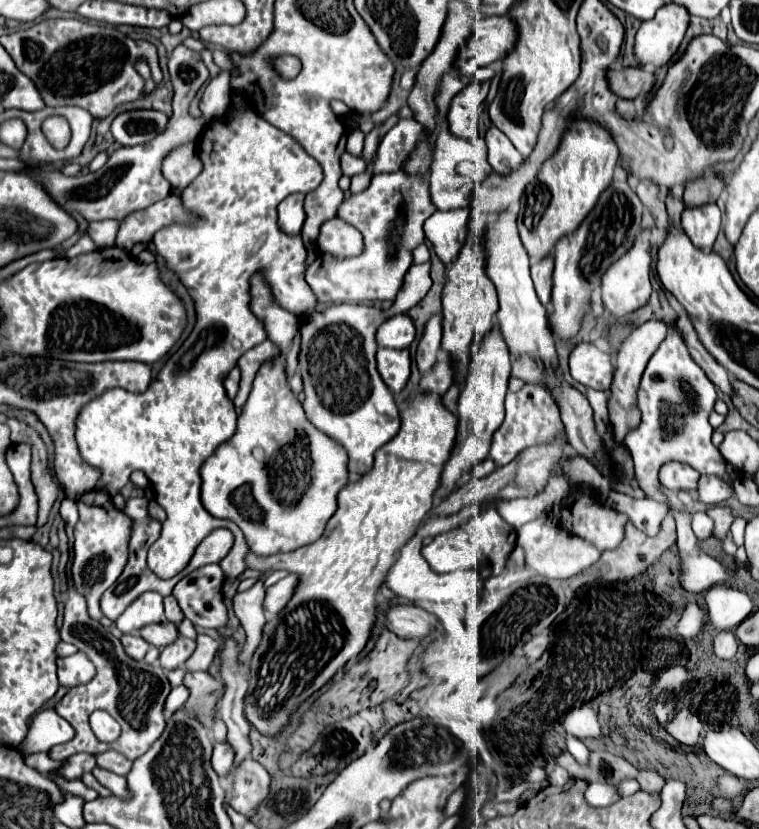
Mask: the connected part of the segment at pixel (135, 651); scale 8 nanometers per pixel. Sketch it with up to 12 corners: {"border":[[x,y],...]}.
{"border":[[122,635],[126,653],[140,661],[150,647],[140,635]]}

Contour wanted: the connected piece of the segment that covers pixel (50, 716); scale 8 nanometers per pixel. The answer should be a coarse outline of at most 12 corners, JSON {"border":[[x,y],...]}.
{"border":[[40,711],[22,753],[50,751],[76,737],[56,711]]}

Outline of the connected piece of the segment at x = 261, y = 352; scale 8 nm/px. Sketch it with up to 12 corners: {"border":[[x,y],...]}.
{"border":[[264,341],[240,357],[240,391],[234,405],[242,407],[258,369],[276,353]]}

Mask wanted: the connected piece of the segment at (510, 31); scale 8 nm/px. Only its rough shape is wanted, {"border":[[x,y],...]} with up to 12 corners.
{"border":[[510,15],[482,17],[456,72],[502,61],[516,45]]}

